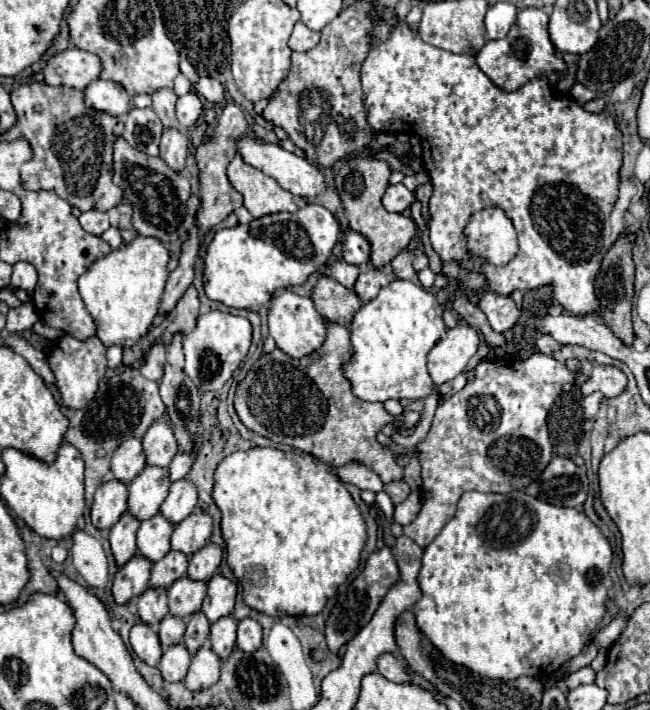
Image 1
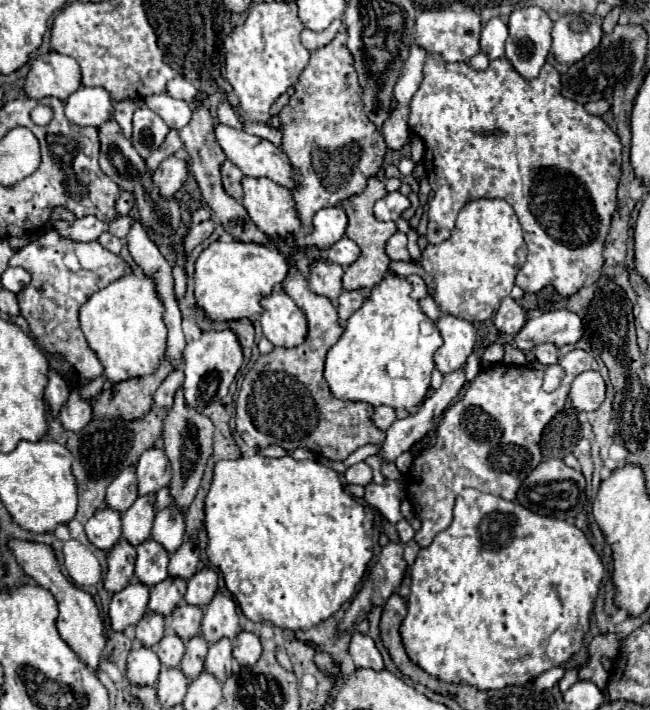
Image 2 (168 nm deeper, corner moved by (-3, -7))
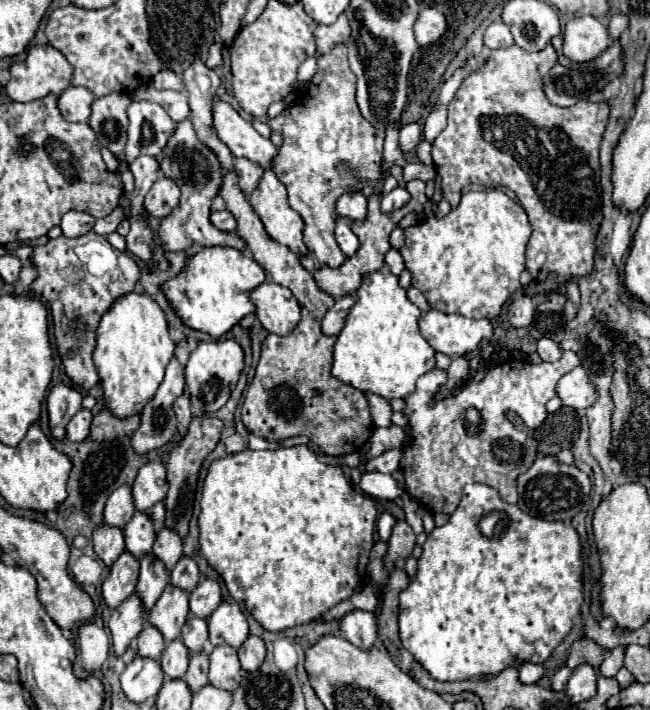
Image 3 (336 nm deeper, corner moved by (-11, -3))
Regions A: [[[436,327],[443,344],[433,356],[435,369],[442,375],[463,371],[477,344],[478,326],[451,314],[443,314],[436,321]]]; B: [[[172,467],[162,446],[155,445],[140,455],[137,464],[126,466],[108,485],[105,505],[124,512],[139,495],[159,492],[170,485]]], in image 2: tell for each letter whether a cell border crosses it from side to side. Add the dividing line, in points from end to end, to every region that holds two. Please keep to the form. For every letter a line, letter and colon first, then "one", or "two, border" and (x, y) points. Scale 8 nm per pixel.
A: one
B: two, border (135, 465), (134, 469), (139, 494)

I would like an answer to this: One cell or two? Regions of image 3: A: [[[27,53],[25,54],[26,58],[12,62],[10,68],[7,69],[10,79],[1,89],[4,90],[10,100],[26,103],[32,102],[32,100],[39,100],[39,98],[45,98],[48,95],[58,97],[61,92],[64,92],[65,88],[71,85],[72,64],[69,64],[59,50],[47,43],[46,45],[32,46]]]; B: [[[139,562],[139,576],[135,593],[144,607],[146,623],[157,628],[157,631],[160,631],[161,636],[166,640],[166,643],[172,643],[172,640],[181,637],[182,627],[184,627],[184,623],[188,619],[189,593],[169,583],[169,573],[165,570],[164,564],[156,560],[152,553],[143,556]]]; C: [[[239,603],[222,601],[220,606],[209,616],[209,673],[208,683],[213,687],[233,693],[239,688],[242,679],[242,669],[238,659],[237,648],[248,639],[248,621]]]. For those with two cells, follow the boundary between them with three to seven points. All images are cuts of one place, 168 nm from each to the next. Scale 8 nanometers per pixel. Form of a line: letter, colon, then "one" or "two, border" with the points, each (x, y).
A: one
B: two, border (168, 582), (146, 614), (146, 617)
C: two, border (210, 648), (221, 643), (227, 643), (236, 649)

